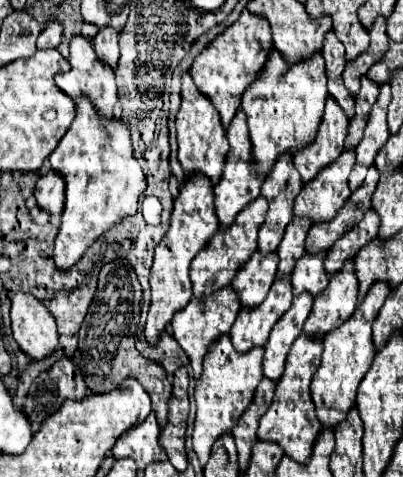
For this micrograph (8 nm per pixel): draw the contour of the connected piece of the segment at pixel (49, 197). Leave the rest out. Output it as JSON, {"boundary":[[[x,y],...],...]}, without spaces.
{"boundary":[[[52,170],[40,174],[34,196],[40,208],[48,210],[50,214],[60,214],[64,208],[64,180],[58,174],[52,174]]]}

